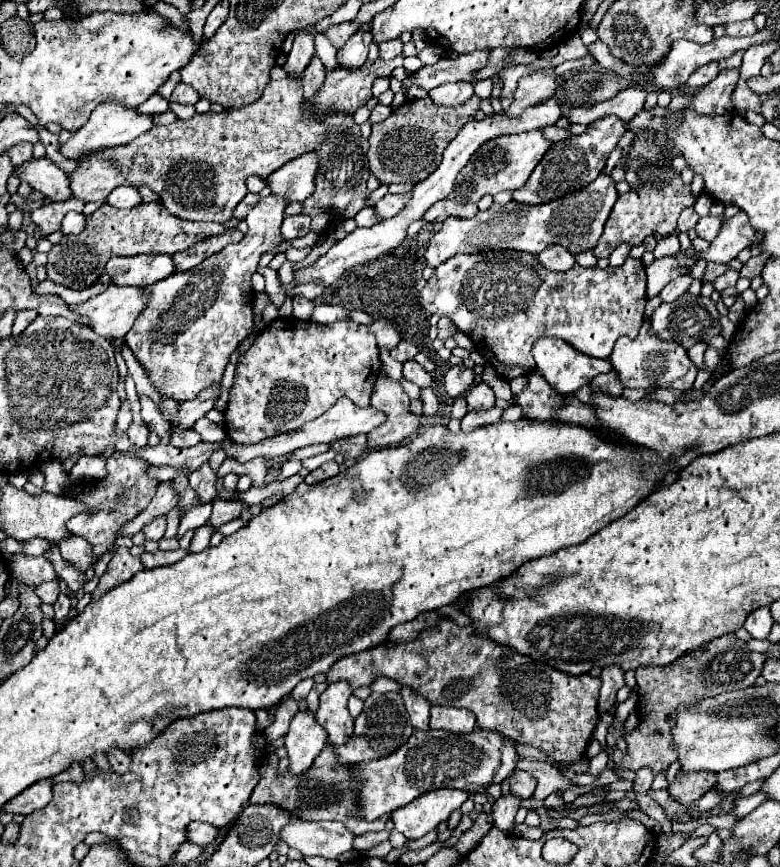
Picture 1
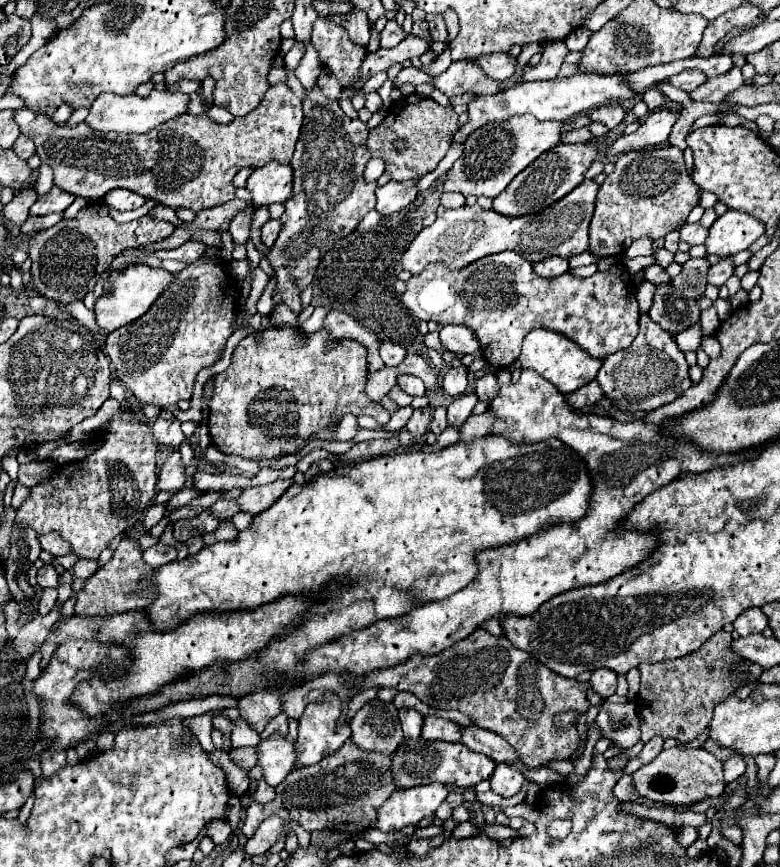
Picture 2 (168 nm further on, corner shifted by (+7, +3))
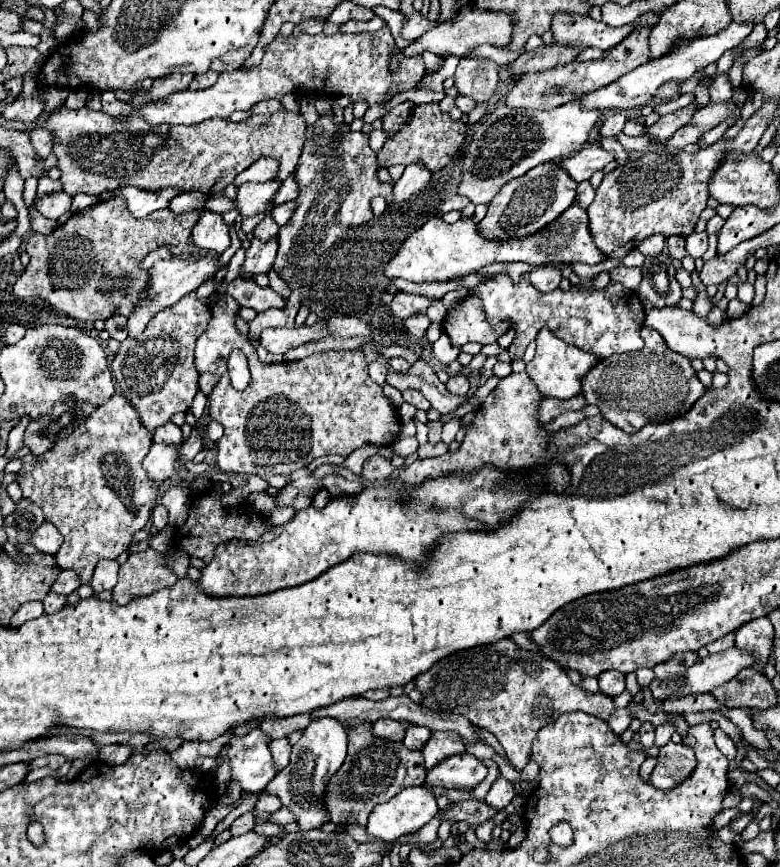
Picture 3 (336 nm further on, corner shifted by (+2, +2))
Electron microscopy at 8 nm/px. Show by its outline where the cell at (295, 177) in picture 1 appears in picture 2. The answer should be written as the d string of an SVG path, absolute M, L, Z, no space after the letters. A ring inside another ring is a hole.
M268 162L248 176L246 188L250 190L256 208L274 202L282 204L292 194L292 168L278 162Z

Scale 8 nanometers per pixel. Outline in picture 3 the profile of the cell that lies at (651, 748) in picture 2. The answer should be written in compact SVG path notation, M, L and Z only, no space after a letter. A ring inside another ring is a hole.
M671 723L659 725L659 727L655 729L655 745L657 745L657 747L667 745L667 743L671 741L671 735L673 735L673 733L675 733L675 727L673 727Z

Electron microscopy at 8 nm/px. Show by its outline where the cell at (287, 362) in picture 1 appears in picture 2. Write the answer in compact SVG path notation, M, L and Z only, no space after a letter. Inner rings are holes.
M272 328L262 332L262 340L254 336L246 336L240 340L232 354L232 368L220 372L214 378L214 394L208 402L210 418L210 438L212 444L222 454L238 454L248 460L256 458L280 458L286 454L300 452L310 438L314 438L322 430L334 430L338 422L330 422L330 418L342 418L344 414L366 414L376 418L380 424L388 424L390 414L378 404L372 402L366 392L366 348L356 340L340 340L340 346L326 348L332 342L326 330L318 330L314 334L302 334L294 328ZM302 336L306 336L302 344ZM278 390L278 396L274 394Z

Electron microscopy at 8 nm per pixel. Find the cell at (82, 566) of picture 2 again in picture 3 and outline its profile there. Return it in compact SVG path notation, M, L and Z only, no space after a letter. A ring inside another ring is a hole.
M101 559L95 567L93 579L91 579L91 587L95 593L103 591L103 589L113 589L117 583L117 569L119 563L117 561L109 561L109 559Z

